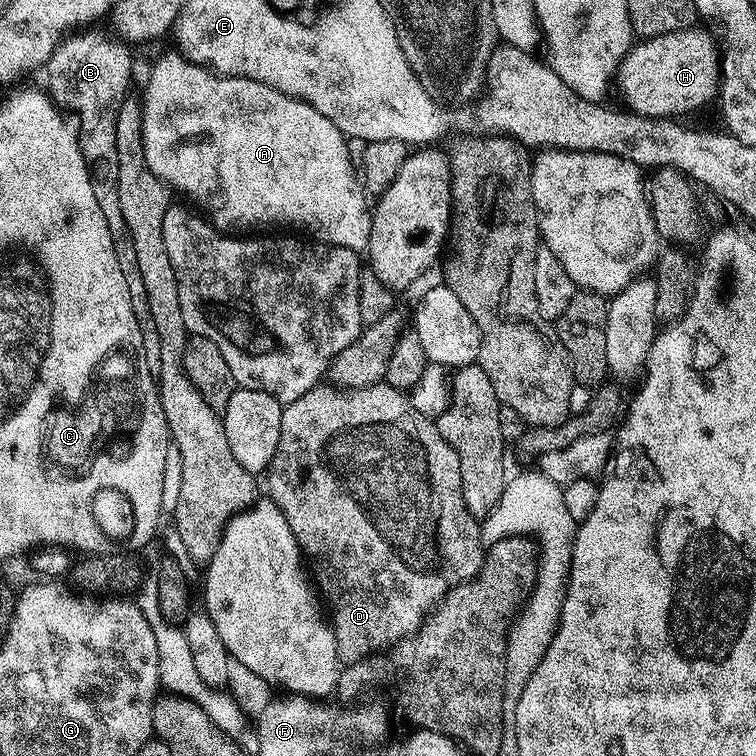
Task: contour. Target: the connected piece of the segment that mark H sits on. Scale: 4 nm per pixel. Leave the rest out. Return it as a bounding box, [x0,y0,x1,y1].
[618,26,722,118]

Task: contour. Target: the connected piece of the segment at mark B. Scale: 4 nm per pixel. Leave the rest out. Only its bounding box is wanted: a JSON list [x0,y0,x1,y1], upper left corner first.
[46,30,160,362]

